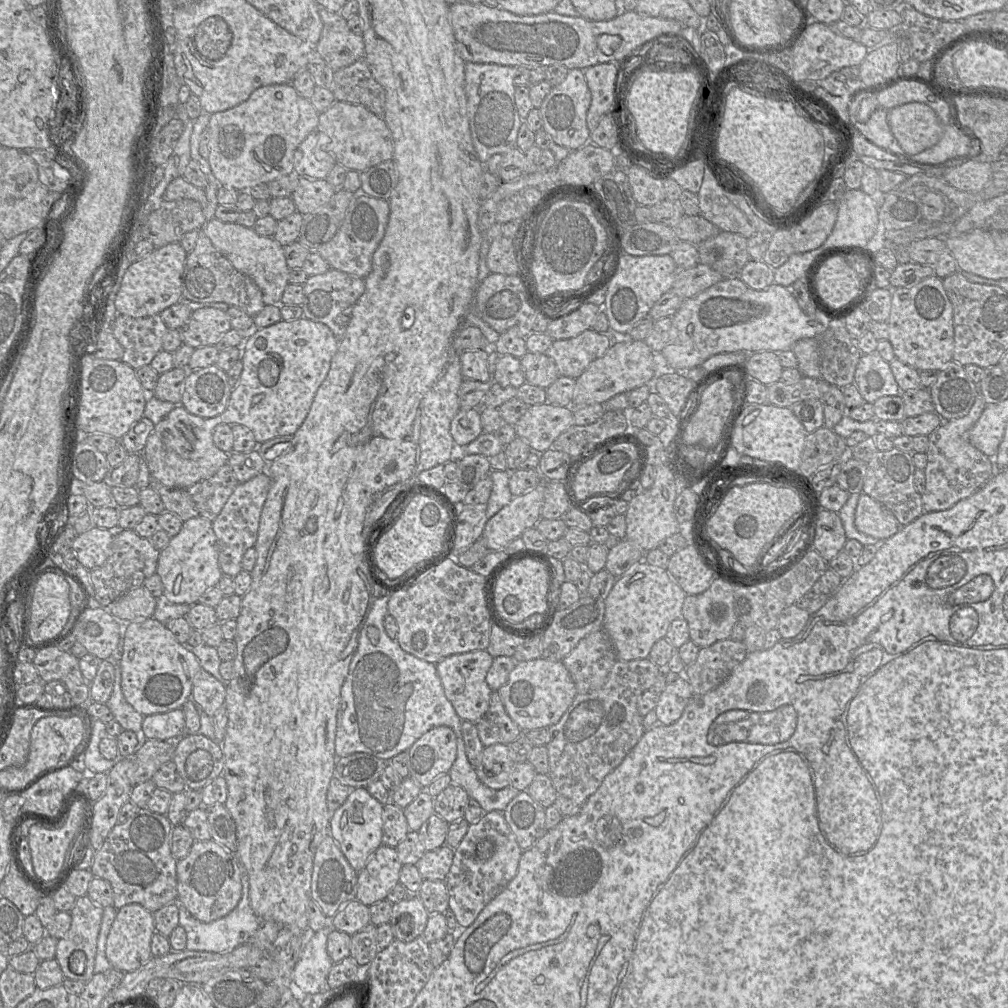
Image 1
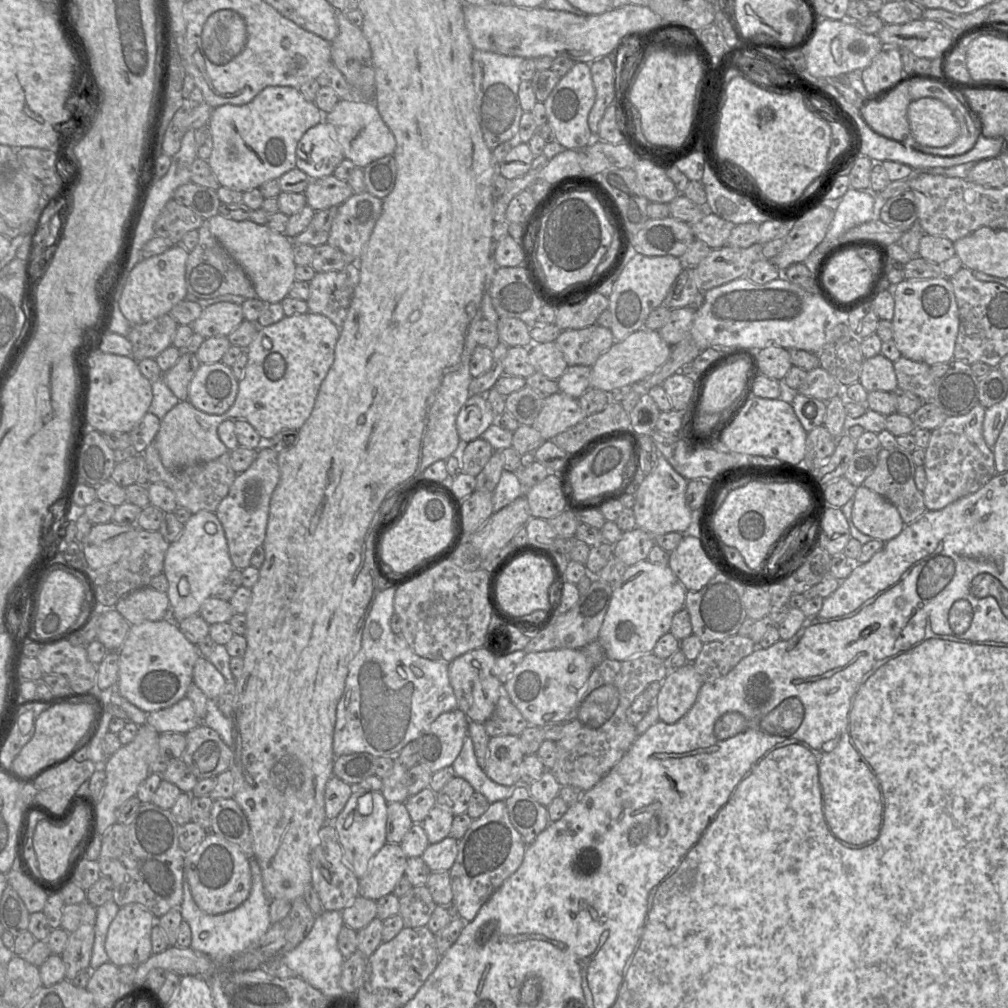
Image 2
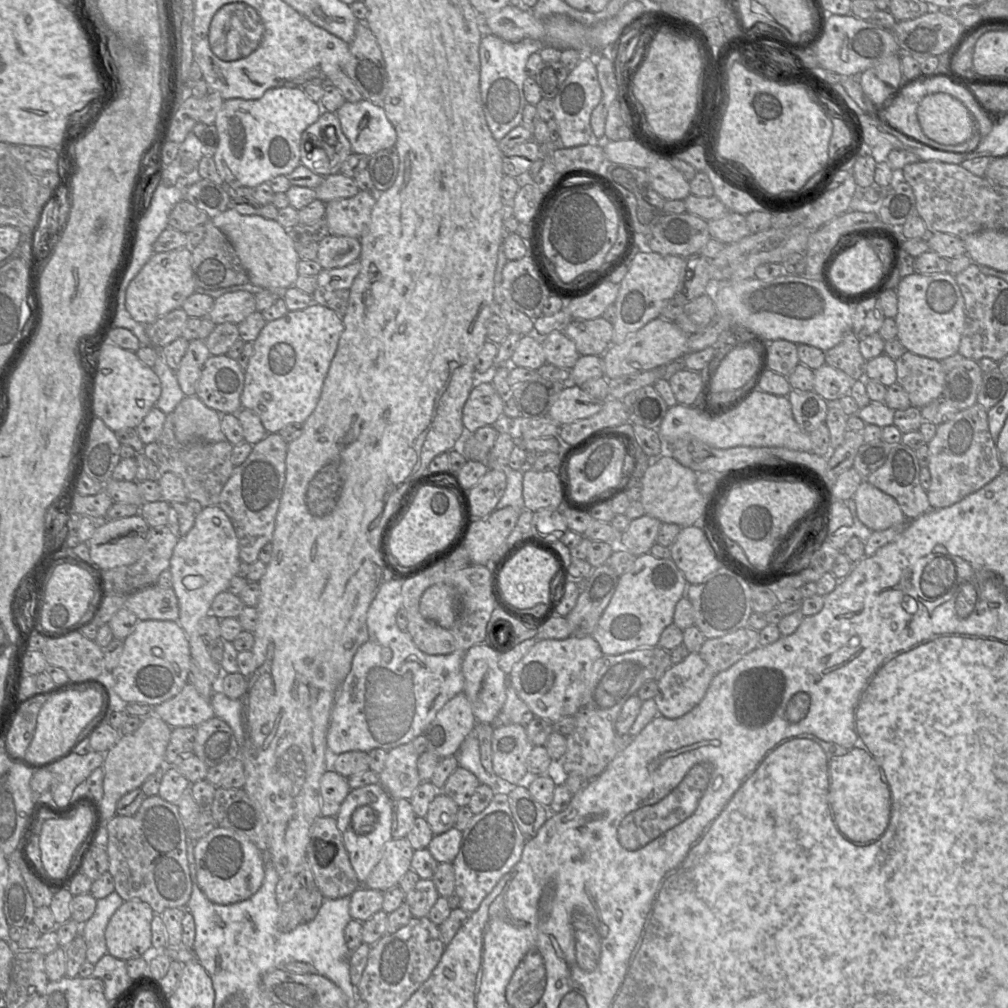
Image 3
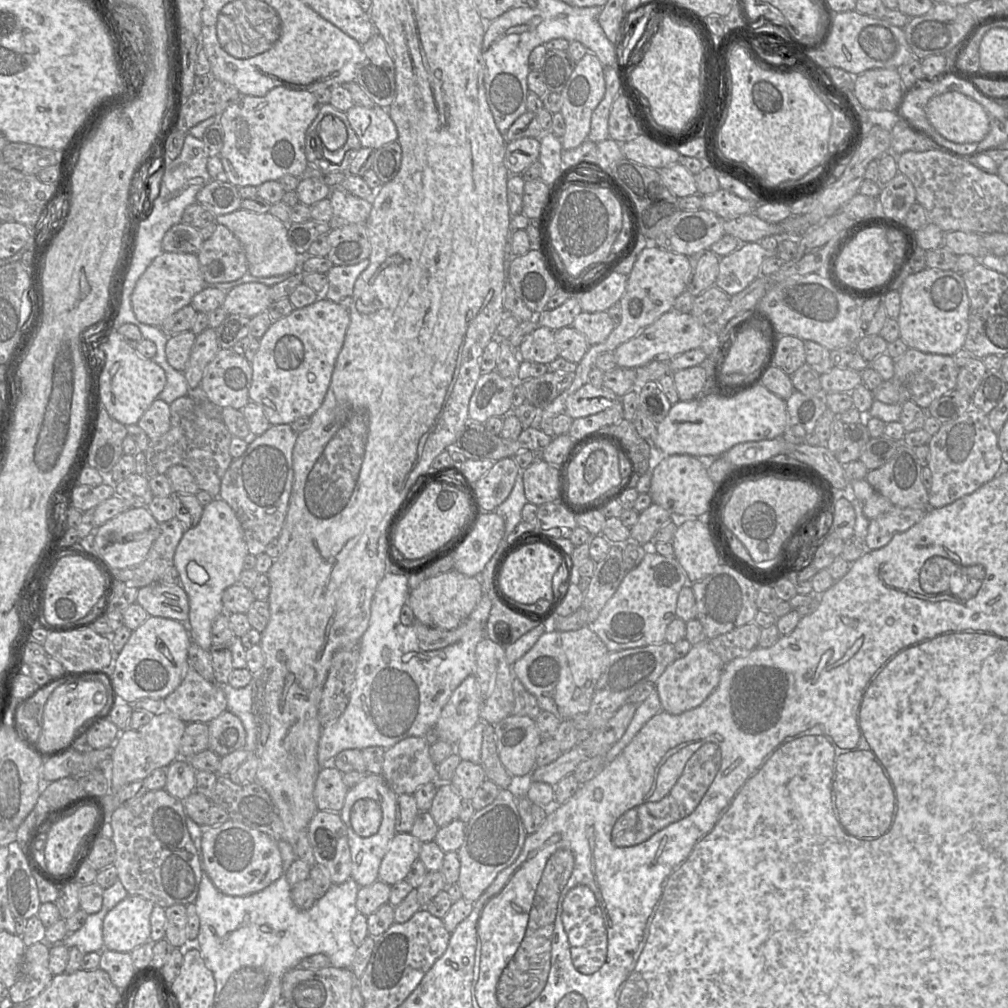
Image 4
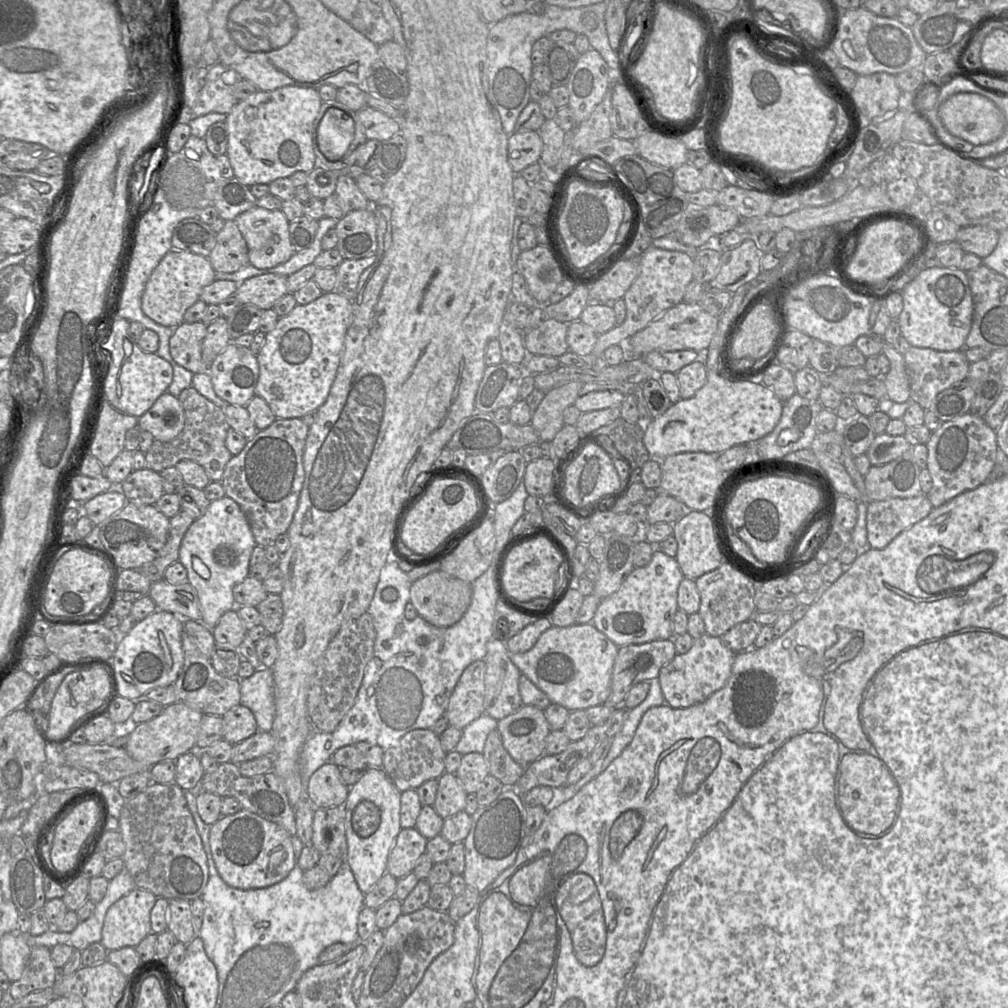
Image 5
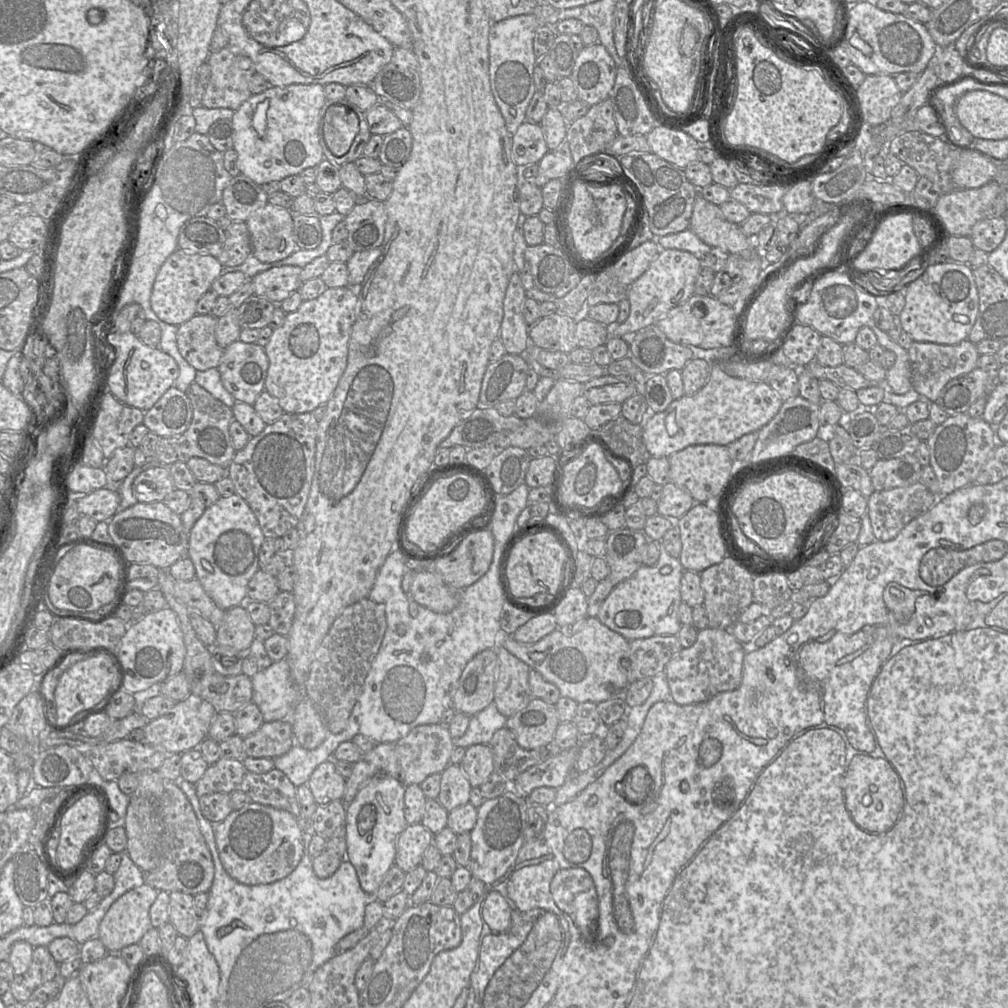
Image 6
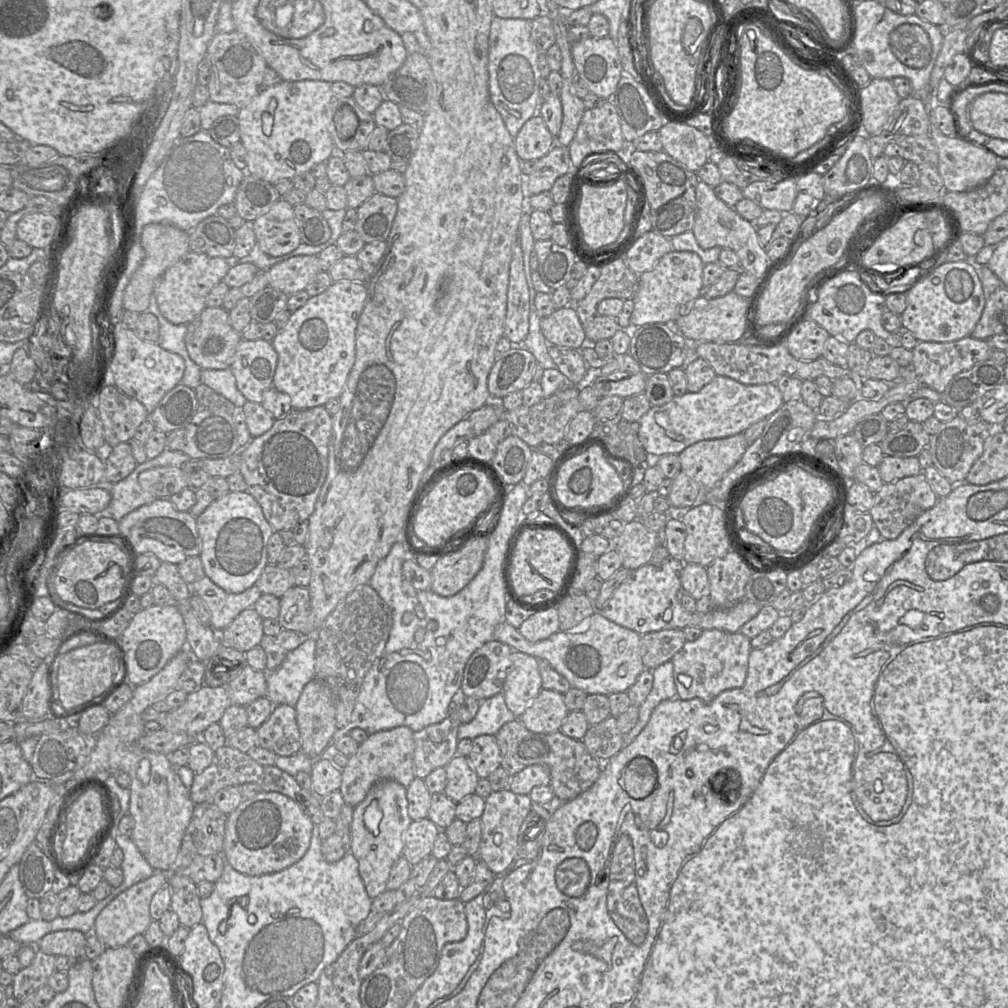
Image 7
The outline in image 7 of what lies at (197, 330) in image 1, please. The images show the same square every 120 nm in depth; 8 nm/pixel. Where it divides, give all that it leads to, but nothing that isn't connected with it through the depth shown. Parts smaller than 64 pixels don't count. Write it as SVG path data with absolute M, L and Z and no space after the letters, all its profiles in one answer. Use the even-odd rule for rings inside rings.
M298 255L268 269L269 286L290 296L306 289L320 272L317 255Z

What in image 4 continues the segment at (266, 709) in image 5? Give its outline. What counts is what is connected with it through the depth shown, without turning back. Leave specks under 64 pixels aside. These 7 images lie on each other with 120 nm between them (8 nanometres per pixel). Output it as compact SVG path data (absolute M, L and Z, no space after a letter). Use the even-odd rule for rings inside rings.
M254 679L242 688L234 688L228 683L220 683L226 700L227 710L239 717L245 732L246 741L243 748L249 752L255 752L256 749L256 725L253 715L253 689Z

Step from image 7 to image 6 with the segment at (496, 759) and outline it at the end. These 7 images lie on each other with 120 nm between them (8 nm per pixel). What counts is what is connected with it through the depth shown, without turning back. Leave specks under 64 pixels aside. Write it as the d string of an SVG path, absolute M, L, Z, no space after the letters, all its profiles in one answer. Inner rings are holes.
M475 744L466 748L460 764L472 788L479 787L494 772L493 754L489 744Z

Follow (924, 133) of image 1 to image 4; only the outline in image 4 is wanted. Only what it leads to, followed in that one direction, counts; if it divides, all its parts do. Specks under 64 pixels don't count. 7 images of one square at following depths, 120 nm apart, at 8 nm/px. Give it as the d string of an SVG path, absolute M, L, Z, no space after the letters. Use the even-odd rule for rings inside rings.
M959 92L933 96L925 106L925 113L932 127L954 143L979 143L990 130L983 106Z

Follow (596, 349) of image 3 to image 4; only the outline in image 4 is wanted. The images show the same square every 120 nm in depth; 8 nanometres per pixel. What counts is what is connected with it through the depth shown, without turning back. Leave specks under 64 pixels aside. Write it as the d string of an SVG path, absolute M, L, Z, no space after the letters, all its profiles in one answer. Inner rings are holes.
M581 311L571 326L580 332L591 346L606 340L615 323L606 311L592 313Z

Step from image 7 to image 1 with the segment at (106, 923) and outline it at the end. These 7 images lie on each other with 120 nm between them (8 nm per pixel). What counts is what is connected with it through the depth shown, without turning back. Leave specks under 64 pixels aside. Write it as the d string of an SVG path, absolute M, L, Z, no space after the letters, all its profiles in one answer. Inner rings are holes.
M128 904L117 910L107 937L106 957L113 968L127 973L152 957L155 922L153 913L140 904Z

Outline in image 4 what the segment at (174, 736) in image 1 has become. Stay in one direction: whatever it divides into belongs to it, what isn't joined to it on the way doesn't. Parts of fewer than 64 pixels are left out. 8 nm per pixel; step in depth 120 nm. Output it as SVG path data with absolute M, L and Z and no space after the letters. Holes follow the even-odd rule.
M191 666L179 686L163 699L163 708L185 723L208 723L227 710L220 683L204 679Z

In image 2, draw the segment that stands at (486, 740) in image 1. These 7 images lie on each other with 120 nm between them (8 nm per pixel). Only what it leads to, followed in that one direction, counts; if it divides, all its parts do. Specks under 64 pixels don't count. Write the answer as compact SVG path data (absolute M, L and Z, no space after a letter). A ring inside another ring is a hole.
M502 684L496 707L490 718L484 723L487 734L490 737L519 736L528 725L529 723L512 703L504 684Z

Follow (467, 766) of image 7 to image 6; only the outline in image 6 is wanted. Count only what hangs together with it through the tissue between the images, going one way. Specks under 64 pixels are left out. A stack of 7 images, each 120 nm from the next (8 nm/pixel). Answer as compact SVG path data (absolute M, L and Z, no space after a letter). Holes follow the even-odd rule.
M448 764L441 773L438 801L450 812L469 802L471 789L471 784L462 767Z

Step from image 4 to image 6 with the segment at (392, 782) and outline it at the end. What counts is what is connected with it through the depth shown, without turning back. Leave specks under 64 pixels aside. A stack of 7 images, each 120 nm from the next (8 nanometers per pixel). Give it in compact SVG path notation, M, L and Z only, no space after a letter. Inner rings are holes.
M425 724L413 728L407 736L396 742L396 755L400 765L398 780L404 785L421 784L428 776L442 773L450 764L450 756L455 748L449 726Z

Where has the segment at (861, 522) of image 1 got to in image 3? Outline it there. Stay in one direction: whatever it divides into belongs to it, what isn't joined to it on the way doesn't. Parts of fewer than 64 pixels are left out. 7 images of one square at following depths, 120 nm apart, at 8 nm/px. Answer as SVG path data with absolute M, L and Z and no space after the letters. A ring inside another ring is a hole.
M863 480L853 500L859 520L872 531L881 531L907 520L890 495Z

